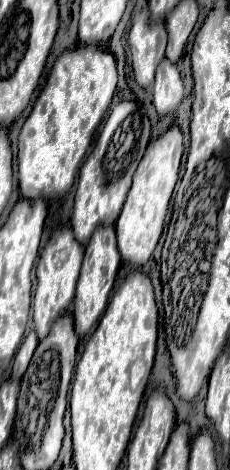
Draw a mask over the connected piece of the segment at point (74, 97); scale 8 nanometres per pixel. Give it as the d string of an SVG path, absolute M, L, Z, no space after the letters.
M101 46L65 50L19 134L19 190L27 200L57 198L71 190L81 160L111 104L117 86L115 56Z

